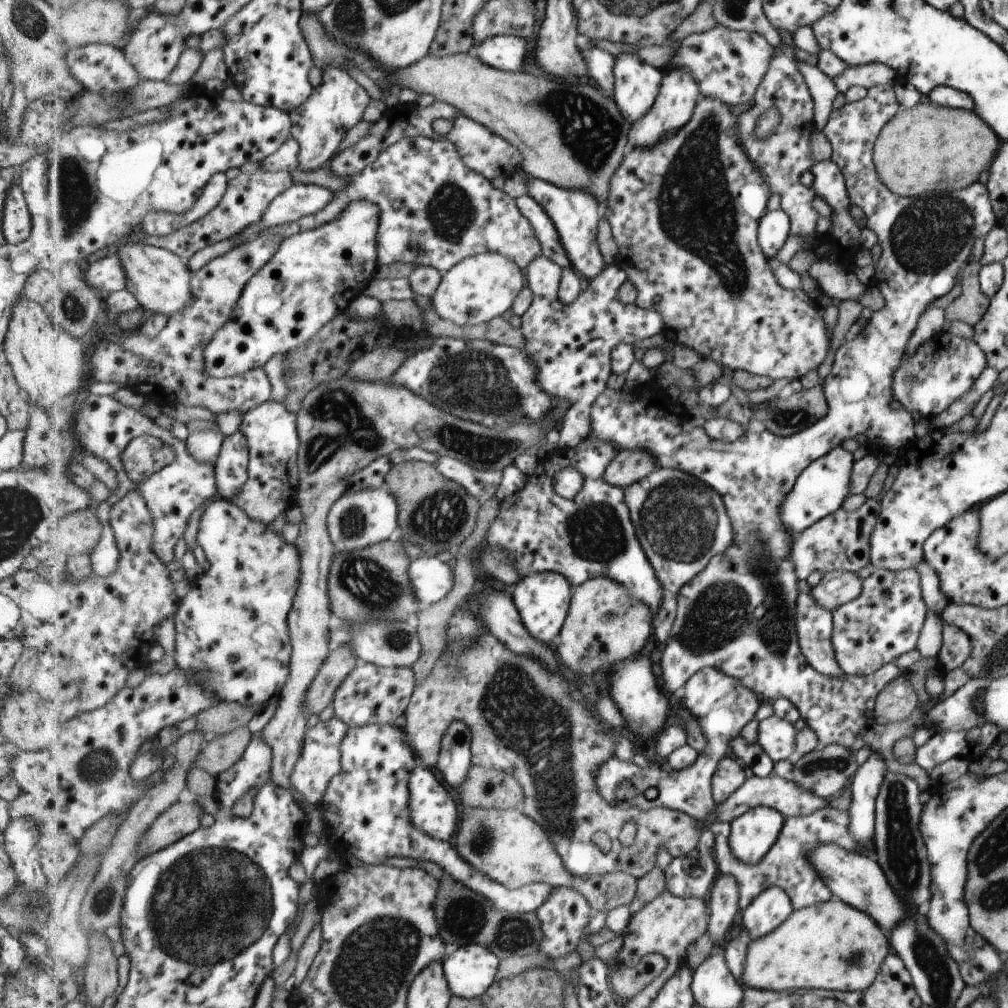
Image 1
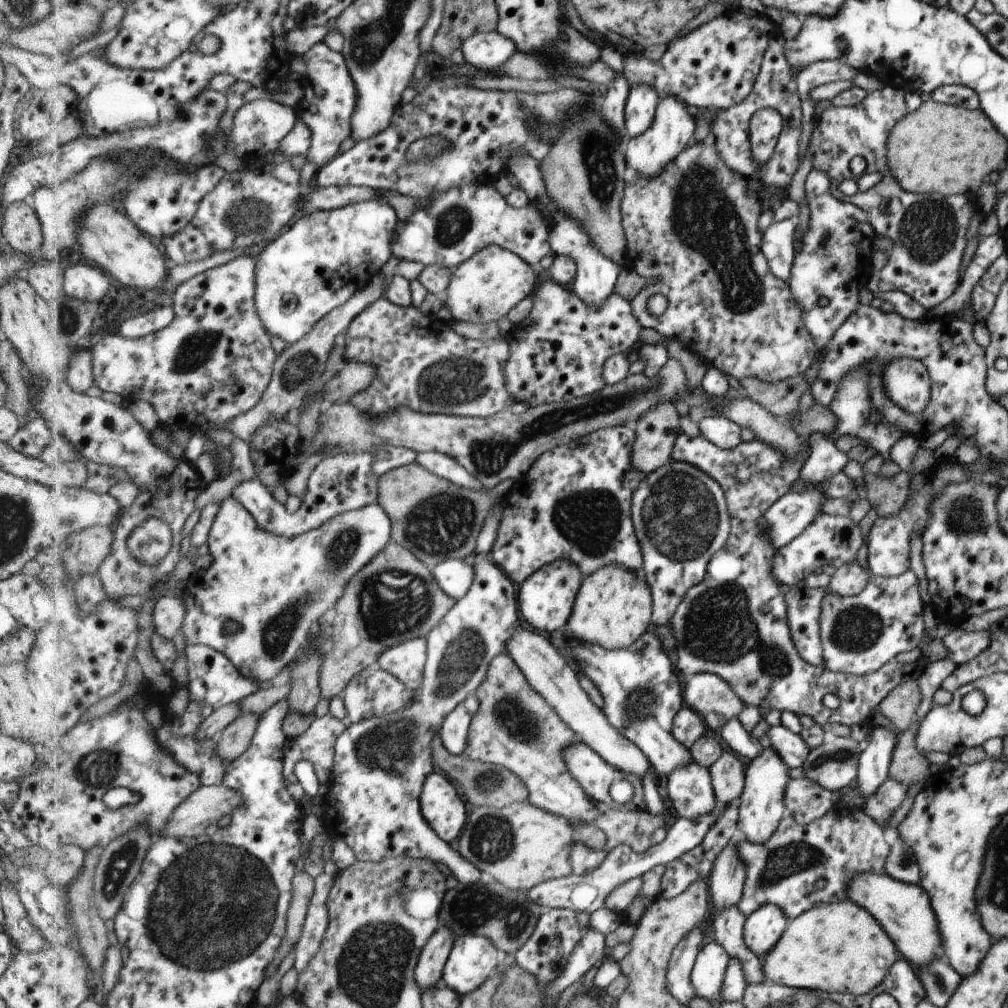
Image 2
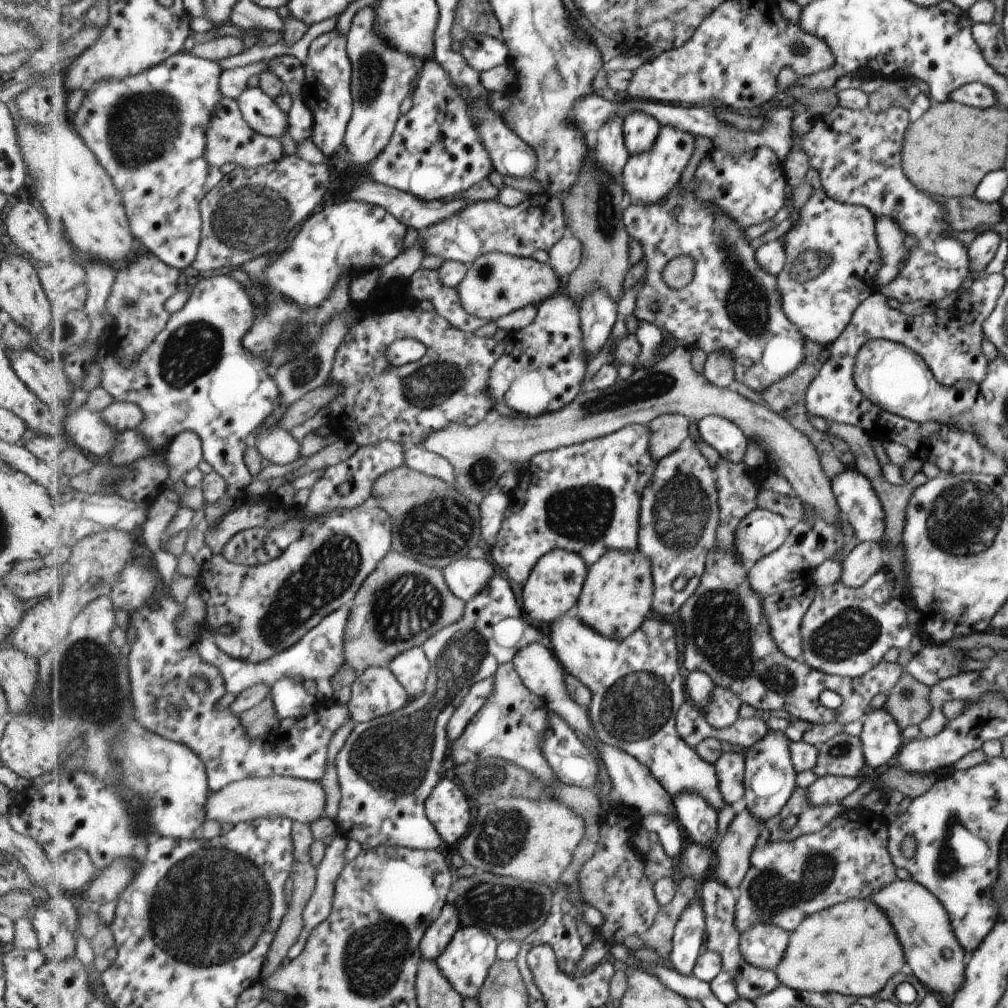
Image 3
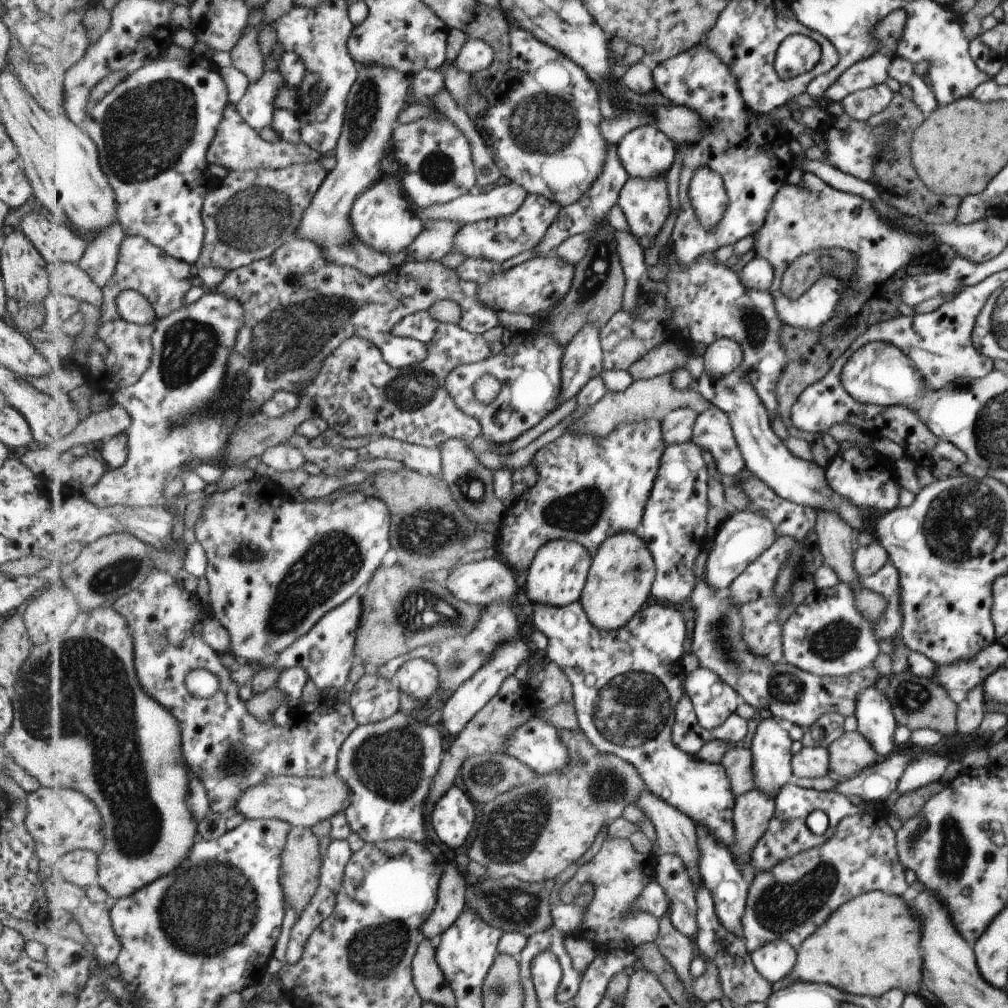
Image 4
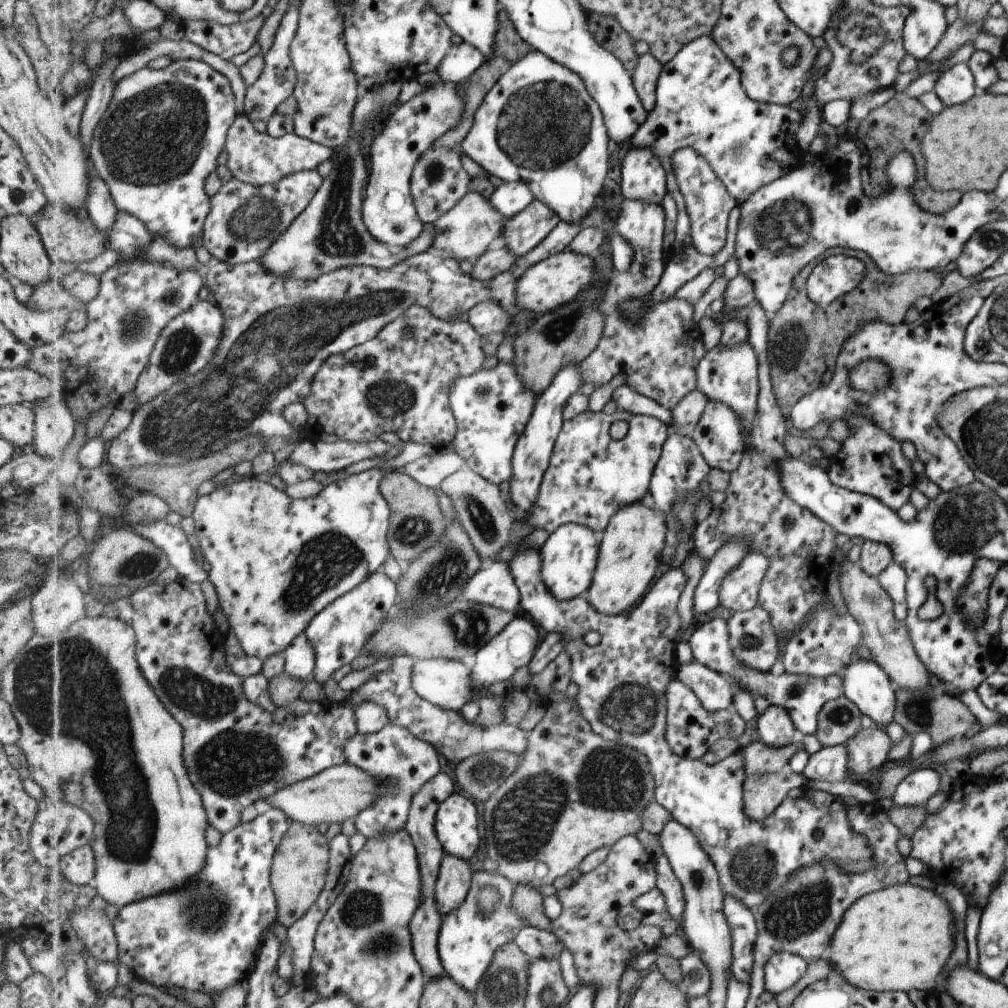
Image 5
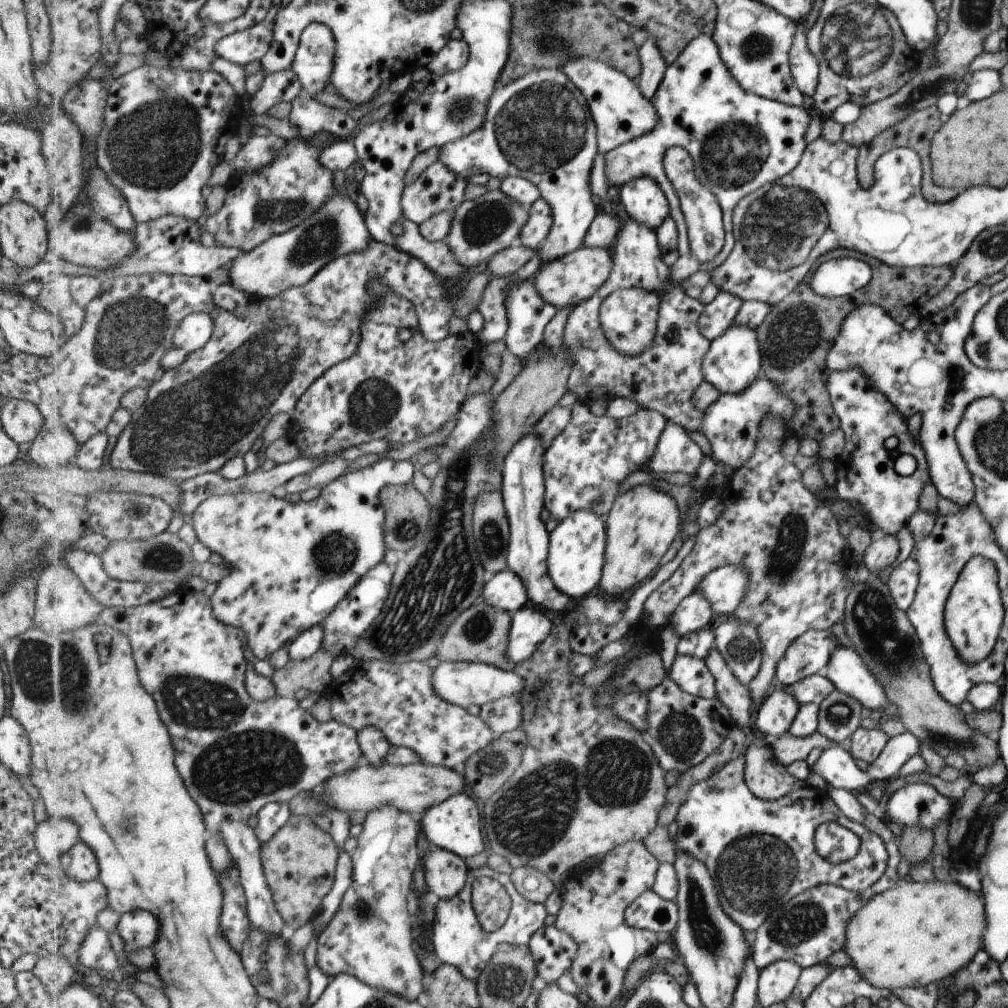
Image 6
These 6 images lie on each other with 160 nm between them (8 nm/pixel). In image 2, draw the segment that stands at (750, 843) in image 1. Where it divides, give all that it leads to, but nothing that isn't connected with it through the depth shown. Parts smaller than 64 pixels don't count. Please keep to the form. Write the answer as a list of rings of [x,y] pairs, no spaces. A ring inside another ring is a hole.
[[[763,744],[759,754],[748,761],[746,786],[742,788],[742,794],[737,802],[739,805],[737,824],[749,842],[765,842],[785,816],[783,793],[785,785],[790,779],[787,769],[788,767],[781,757],[768,744]]]

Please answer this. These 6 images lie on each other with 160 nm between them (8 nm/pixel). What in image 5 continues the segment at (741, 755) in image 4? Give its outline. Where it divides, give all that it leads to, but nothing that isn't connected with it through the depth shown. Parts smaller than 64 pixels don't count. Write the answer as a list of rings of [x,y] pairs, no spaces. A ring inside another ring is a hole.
[[[795,738],[793,742],[782,747],[772,747],[761,740],[755,740],[737,750],[744,756],[744,772],[746,775],[755,773],[773,773],[783,768],[795,750],[803,749],[803,745]]]

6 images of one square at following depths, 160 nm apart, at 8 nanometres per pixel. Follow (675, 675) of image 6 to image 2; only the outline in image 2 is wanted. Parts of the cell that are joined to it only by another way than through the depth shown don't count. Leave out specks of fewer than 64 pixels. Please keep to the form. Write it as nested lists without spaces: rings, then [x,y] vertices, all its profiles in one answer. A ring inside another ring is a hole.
[[[731,717],[726,723],[723,723],[718,738],[727,743],[727,746],[733,752],[739,753],[745,759],[751,760],[763,748],[764,741],[757,740],[742,727],[737,717]]]

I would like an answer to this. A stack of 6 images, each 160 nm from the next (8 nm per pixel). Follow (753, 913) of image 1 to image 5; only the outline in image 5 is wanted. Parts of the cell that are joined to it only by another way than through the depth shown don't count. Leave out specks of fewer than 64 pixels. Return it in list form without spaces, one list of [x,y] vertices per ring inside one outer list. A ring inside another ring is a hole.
[[[780,952],[771,957],[764,968],[764,990],[773,996],[793,986],[807,965],[803,958],[795,953]]]

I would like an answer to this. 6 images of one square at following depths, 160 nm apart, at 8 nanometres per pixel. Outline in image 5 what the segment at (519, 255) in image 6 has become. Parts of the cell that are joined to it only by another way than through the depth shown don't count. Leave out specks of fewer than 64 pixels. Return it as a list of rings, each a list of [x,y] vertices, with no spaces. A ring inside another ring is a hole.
[[[508,246],[491,248],[485,255],[477,259],[474,271],[471,274],[482,281],[493,280],[505,271],[510,271],[518,258],[519,256]]]

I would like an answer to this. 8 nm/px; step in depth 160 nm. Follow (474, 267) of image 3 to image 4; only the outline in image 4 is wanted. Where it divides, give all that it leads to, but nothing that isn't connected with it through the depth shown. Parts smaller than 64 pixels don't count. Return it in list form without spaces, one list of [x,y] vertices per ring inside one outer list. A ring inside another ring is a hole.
[[[554,253],[535,255],[535,258],[508,271],[495,273],[487,284],[479,285],[479,296],[482,296],[487,308],[495,312],[525,313],[539,319],[566,298],[574,284],[576,268]]]

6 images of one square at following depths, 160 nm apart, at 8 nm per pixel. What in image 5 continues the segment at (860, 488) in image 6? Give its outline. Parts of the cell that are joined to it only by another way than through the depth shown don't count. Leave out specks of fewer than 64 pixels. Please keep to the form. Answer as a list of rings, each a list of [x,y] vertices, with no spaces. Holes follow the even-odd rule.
[[[849,411],[841,419],[847,425],[848,435],[837,452],[827,458],[829,479],[841,488],[875,497],[897,512],[899,507],[907,504],[913,486],[913,472],[909,460],[899,452],[899,442],[861,411]]]

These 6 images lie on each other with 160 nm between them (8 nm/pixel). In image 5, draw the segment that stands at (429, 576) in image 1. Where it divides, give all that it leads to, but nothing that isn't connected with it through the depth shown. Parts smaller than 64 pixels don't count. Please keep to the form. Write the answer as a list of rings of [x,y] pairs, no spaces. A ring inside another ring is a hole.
[[[495,561],[489,567],[483,567],[467,583],[462,598],[509,612],[517,611],[522,604],[522,592],[510,564],[505,561]]]

